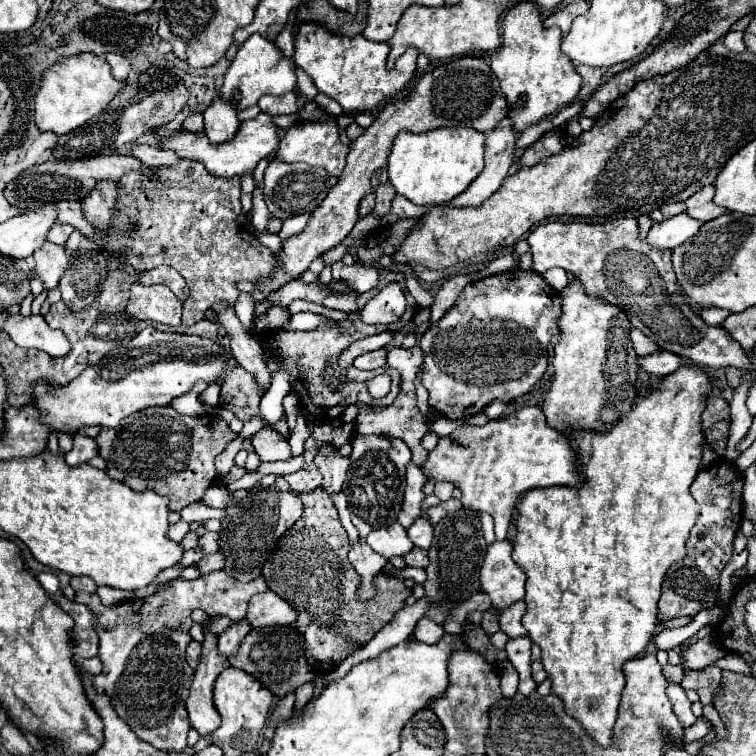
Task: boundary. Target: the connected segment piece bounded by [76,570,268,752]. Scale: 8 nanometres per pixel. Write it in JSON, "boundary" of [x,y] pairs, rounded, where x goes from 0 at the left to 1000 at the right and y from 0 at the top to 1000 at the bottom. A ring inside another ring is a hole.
{"boundary":[[[288,754],[259,767],[222,767],[217,778],[209,775],[209,780],[193,791],[151,802],[138,802],[127,786],[103,783],[101,794],[119,802],[130,823],[130,870],[135,873],[138,886],[124,897],[124,910],[132,910],[146,921],[153,944],[185,979],[206,987],[209,992],[243,992],[251,966],[246,923],[257,899],[257,886],[249,881],[243,868],[222,870],[222,862],[246,862],[246,854],[254,847],[254,807],[265,804],[272,812],[302,815],[312,823],[323,817],[328,794],[339,783],[352,780],[354,775],[349,765],[317,770],[296,754]]]}

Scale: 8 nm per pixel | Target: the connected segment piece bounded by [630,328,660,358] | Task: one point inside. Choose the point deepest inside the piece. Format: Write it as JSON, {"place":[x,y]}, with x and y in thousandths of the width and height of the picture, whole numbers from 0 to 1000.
{"place":[852,458]}

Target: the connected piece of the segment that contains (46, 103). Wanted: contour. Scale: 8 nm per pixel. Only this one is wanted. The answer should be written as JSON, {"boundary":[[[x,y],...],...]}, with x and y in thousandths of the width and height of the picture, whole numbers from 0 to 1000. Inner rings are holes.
{"boundary":[[[103,71],[71,85],[56,103],[53,119],[48,124],[48,167],[71,177],[90,177],[95,169],[103,169],[106,161],[116,161],[122,153],[132,151],[153,124],[161,122],[167,111],[151,106],[143,82],[138,74],[127,71]]]}

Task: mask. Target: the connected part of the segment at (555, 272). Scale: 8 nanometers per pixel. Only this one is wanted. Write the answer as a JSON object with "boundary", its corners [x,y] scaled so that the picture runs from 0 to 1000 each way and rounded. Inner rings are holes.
{"boundary":[[[728,354],[728,357],[722,357],[717,365],[720,365],[720,370],[722,370],[733,384],[738,384],[738,386],[751,378],[751,360],[743,357],[743,354]]]}

